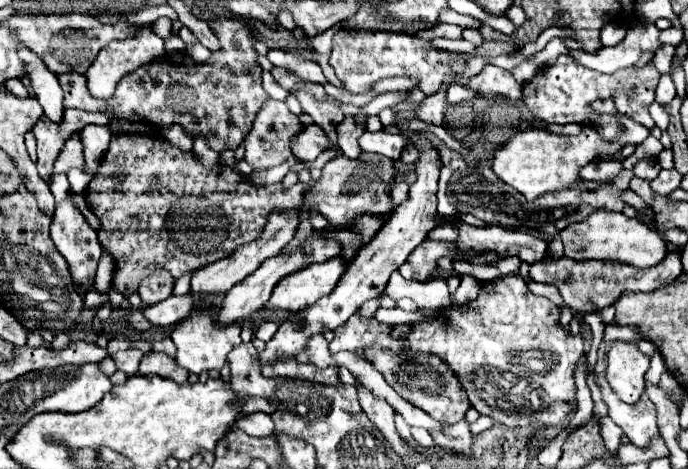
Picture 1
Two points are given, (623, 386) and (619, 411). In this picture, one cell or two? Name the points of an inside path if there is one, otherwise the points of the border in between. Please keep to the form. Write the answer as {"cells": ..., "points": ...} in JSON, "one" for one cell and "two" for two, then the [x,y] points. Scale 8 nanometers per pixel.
{"cells":"two","points":[[605,377],[608,380],[610,387],[613,389],[613,392],[616,393],[616,395],[626,403],[636,404],[638,402],[638,399],[642,395]]}

